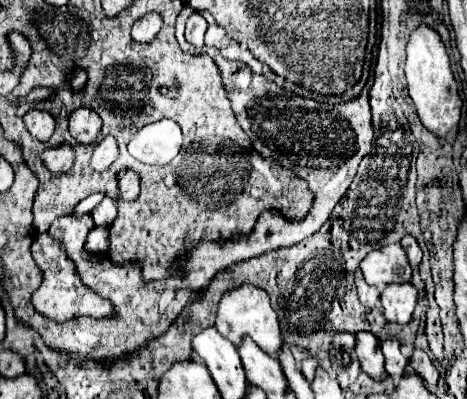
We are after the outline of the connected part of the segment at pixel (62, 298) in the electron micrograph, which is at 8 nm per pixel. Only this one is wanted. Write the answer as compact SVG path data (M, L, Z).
M38 234L32 242L32 258L36 260L38 268L42 270L42 284L40 288L32 294L32 306L38 314L56 320L56 322L68 322L72 318L78 316L90 316L90 318L112 318L114 316L114 306L110 300L102 298L100 294L96 294L90 286L86 286L80 276L78 270L74 266L74 262L68 258L64 244L50 238L48 234Z

